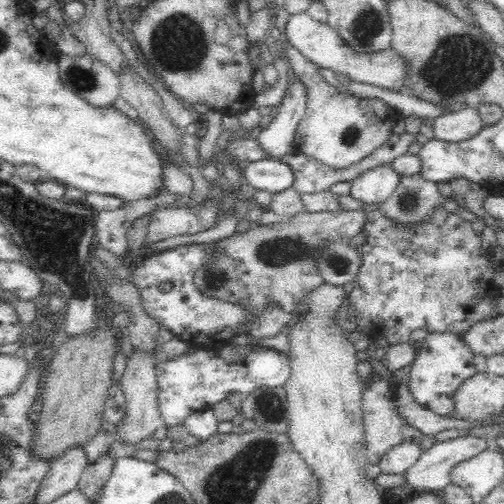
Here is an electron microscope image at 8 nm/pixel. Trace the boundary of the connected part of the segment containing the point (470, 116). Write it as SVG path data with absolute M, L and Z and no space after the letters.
M466 107L448 114L438 115L430 121L434 130L434 138L448 142L460 142L474 136L486 127L482 115L476 107Z

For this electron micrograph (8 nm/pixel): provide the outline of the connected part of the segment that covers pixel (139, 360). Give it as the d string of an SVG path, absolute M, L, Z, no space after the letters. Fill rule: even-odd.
M132 354L127 360L126 370L120 382L120 388L124 395L124 406L121 419L114 424L108 424L117 436L119 442L126 446L136 446L144 442L146 438L154 435L156 430L163 426L161 412L158 408L158 383L155 373L155 363L147 356Z

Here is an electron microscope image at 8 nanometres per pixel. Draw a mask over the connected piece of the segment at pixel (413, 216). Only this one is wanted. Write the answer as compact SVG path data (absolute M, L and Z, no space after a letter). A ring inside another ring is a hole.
M422 174L404 175L396 190L380 207L390 213L391 219L415 221L421 219L434 206L440 205L442 193L438 185L426 180Z

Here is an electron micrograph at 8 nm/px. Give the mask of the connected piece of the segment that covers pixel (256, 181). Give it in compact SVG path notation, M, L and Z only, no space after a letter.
M279 159L258 160L242 164L248 184L256 189L268 190L271 193L292 187L297 173L290 164Z

